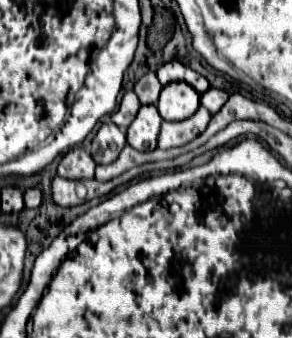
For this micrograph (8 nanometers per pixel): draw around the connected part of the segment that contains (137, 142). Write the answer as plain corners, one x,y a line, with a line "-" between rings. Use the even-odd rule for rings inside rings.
154,105
140,107
128,129
128,143
138,151
154,151
162,117

